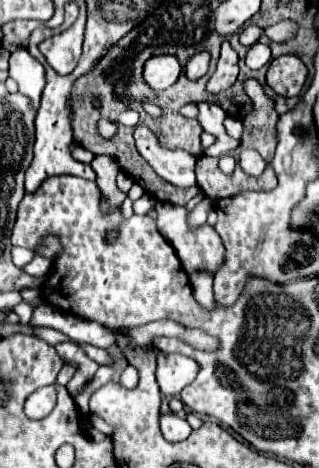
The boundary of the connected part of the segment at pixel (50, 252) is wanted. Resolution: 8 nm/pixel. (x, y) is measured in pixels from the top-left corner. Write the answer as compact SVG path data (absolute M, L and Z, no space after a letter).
M49 236L49 240L45 240L45 248L41 248L41 252L37 252L37 254L53 260L53 256L57 256L57 252L61 252L61 244L57 244L57 240L53 240L53 236Z

